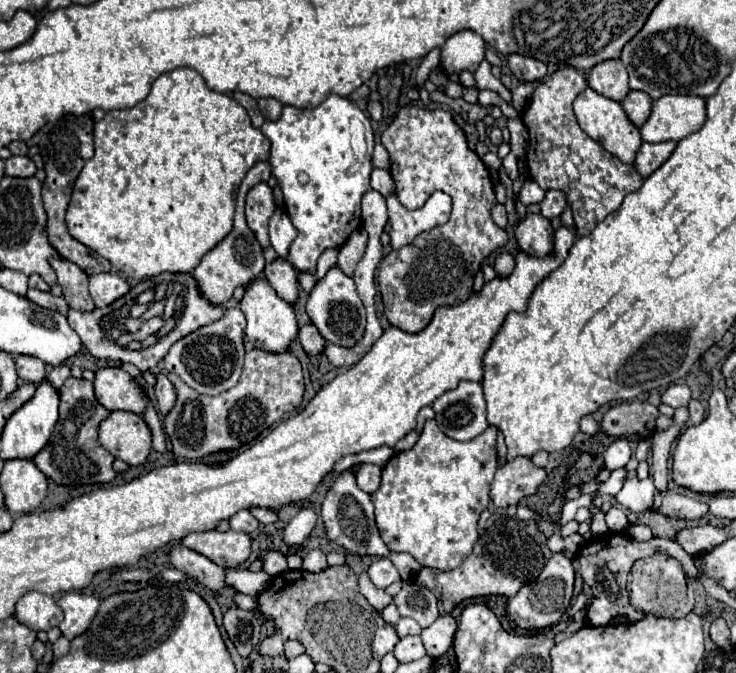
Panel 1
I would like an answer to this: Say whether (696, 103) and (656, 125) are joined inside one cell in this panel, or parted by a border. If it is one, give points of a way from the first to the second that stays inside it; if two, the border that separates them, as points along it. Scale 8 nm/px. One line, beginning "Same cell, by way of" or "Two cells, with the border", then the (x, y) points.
Same cell, by way of (668, 99)

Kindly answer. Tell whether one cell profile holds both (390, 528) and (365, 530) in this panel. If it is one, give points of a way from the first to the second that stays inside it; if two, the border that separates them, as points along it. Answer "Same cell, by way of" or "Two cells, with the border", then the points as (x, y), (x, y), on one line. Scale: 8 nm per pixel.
Two cells, with the border (370, 495), (374, 506), (376, 525), (387, 548), (394, 553), (410, 554), (422, 567)

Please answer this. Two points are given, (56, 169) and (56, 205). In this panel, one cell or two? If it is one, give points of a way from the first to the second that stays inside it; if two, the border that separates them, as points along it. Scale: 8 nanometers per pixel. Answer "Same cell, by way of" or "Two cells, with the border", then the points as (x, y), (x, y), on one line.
Same cell, by way of (49, 184), (59, 197)

